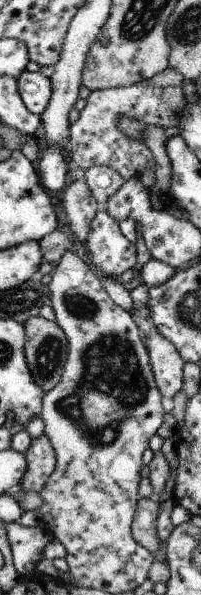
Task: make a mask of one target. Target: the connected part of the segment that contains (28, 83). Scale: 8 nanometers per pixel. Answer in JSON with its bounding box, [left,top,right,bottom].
[17,70,51,117]

